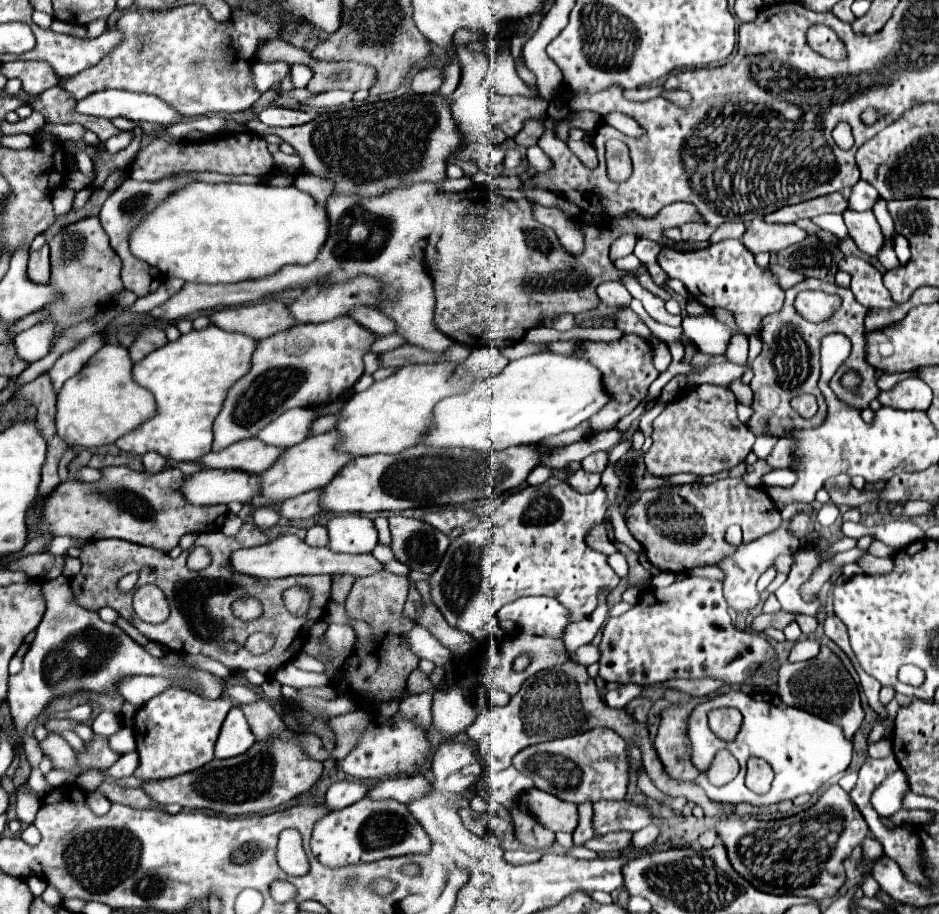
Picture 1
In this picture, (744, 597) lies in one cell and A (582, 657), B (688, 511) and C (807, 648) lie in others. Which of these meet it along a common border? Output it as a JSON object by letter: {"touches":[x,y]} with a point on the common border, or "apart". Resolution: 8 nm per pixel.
{"A":"apart","B":{"touches":[759,537]},"C":"apart"}

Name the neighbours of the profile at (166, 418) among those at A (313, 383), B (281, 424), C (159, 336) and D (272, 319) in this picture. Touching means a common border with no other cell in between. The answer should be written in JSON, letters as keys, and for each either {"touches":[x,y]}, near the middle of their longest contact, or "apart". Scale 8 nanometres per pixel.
{"A":{"touches":[225,395]},"B":"apart","C":{"touches":[152,351]},"D":{"touches":[233,331]}}

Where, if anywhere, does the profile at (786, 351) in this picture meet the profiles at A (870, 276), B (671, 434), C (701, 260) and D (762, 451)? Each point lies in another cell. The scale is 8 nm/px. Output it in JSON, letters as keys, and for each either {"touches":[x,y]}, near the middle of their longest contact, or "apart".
{"A":{"touches":[857,299]},"B":{"touches":[751,429]},"C":{"touches":[764,317]},"D":{"touches":[769,433]}}

